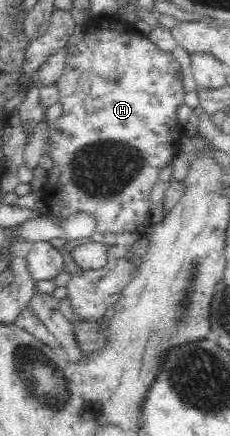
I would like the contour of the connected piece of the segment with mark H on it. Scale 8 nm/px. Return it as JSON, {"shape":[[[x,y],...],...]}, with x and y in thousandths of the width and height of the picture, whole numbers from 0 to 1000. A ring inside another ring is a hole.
{"shape":[[[404,37],[391,48],[383,48],[374,62],[365,64],[365,83],[335,103],[326,112],[291,126],[291,144],[283,144],[283,158],[274,161],[270,177],[257,177],[243,195],[257,200],[261,236],[274,239],[274,261],[243,275],[209,282],[209,307],[204,307],[204,333],[196,333],[196,353],[222,362],[230,372],[230,383],[209,392],[204,420],[187,429],[187,463],[196,472],[213,479],[213,493],[226,502],[243,507],[283,505],[309,493],[370,493],[396,495],[409,502],[409,525],[396,541],[383,546],[361,546],[343,550],[317,550],[291,555],[278,567],[265,569],[274,594],[278,594],[278,617],[291,622],[313,622],[313,638],[304,647],[287,654],[296,661],[296,681],[309,686],[317,713],[330,727],[352,725],[352,729],[378,729],[378,734],[413,734],[448,729],[465,704],[491,702],[517,686],[535,661],[578,640],[596,622],[596,610],[574,608],[543,599],[543,585],[561,578],[578,578],[574,562],[604,548],[630,544],[639,525],[661,518],[661,498],[652,493],[657,470],[648,450],[657,447],[657,431],[674,424],[674,417],[691,413],[691,397],[700,388],[717,385],[757,365],[757,356],[796,335],[787,314],[800,305],[796,287],[787,278],[770,271],[765,255],[778,243],[800,239],[800,209],[791,190],[774,186],[774,174],[787,174],[787,163],[778,158],[778,144],[752,126],[730,122],[709,122],[678,112],[678,106],[639,87],[617,85],[609,78],[570,71],[561,57],[535,57],[517,48],[491,48],[491,44],[448,44],[448,64],[430,67],[430,53],[439,44],[422,44]],[[378,553],[443,557],[465,567],[465,603],[435,612],[426,619],[361,619],[326,608],[313,599],[309,576],[343,560],[370,557]]]}

